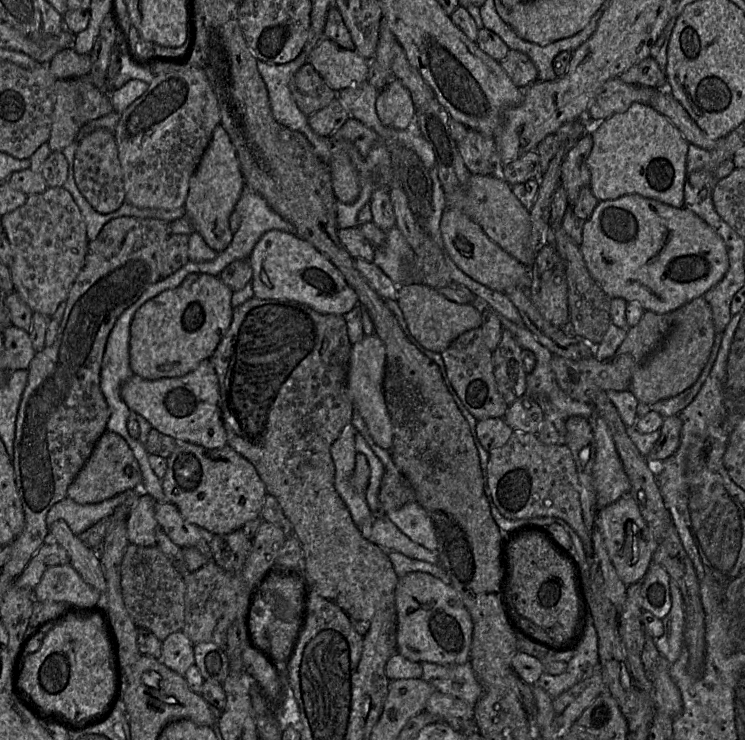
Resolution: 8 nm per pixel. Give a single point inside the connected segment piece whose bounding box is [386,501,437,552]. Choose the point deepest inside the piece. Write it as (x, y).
(411, 519)

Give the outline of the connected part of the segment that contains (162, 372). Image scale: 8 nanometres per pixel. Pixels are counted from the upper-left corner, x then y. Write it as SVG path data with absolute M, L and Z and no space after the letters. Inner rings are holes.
M192 273L189 274L179 286L165 290L142 304L142 306L135 312L130 324L129 364L134 375L140 376L147 380L182 377L193 371L203 360L209 359L231 325L234 311L234 308L231 305L232 295L233 291L221 281L219 276L212 276L203 273Z

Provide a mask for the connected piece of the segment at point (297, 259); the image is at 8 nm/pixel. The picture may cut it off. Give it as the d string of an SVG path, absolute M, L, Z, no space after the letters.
M281 230L266 232L248 257L252 268L254 297L263 300L288 300L306 305L323 314L345 315L359 304L356 292L346 283L340 271L312 244L295 234Z

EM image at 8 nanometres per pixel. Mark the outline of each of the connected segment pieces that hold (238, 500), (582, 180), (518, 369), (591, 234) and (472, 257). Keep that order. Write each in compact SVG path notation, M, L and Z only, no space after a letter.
M184 441L177 442L176 449L167 458L168 468L162 486L169 503L178 508L187 522L212 534L224 535L261 517L268 492L247 459L228 445L210 450Z
M588 131L571 147L562 163L560 184L566 191L569 204L578 199L584 187L590 186L587 160L592 146L593 140Z
M502 329L501 340L493 352L493 373L497 388L508 405L512 404L526 390L523 349L508 330Z
M639 194L598 202L583 226L579 248L589 274L609 298L638 303L644 311L659 314L703 296L721 281L729 267L725 243L707 222L683 206L673 207Z
M446 207L443 214L442 218L440 221L440 231L442 234L442 239L445 245L445 248L450 256L450 258L453 260L453 262L457 265L459 269L461 269L465 274L470 276L472 279L476 280L477 282L493 289L496 290L500 293L505 293L506 289L512 288L512 287L523 287L524 289L528 289L528 295L529 295L529 287L530 287L530 272L528 268L524 265L522 265L519 261L517 261L514 257L512 257L510 254L508 254L506 251L504 251L501 247L499 247L496 243L494 243L484 232L482 227L477 224L475 221L473 221L471 218L469 218L466 214L464 214L462 211L460 211L457 208L454 207Z

